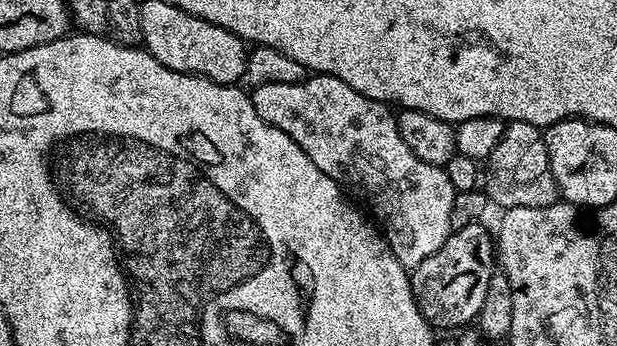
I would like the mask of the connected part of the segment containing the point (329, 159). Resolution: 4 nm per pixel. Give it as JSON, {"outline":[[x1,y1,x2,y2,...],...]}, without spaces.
{"outline":[[329,73,307,76,306,80,295,85,292,83,268,83,267,85,253,86,250,101,256,107,256,115,260,115,260,119,264,119,264,123,284,131,284,135,288,135,288,139,292,139,292,143,296,143,296,147,300,147,300,151,304,151,304,155,308,155,308,159,312,159,312,163,316,163,316,167,320,167,320,171,324,171,324,175,328,175,328,179,332,179,335,183,341,185,347,194,353,195,355,193,370,208,371,214,369,213,369,216,380,226,386,242,392,247,392,251,396,255,396,259,400,259,400,263,408,271,413,271,420,263,424,263,424,259,428,259,428,255,432,255,436,251,440,251,440,247,444,247,444,243,452,232,450,220,452,219,454,188,443,166,424,163,424,159,416,159,416,155,412,155,408,143,404,143,404,139,400,139,398,118,393,112,390,114,391,106,389,104,373,101,364,95,360,95,360,91,348,87,348,83,344,83,339,77,330,76]]}

